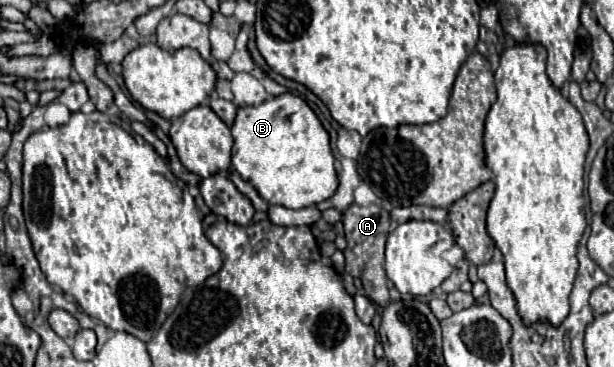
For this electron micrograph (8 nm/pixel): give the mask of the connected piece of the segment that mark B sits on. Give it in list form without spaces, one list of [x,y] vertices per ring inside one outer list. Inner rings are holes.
[[[290,92],[270,96],[258,106],[238,108],[232,124],[232,164],[268,204],[306,208],[328,200],[338,188],[330,136],[312,108]]]

